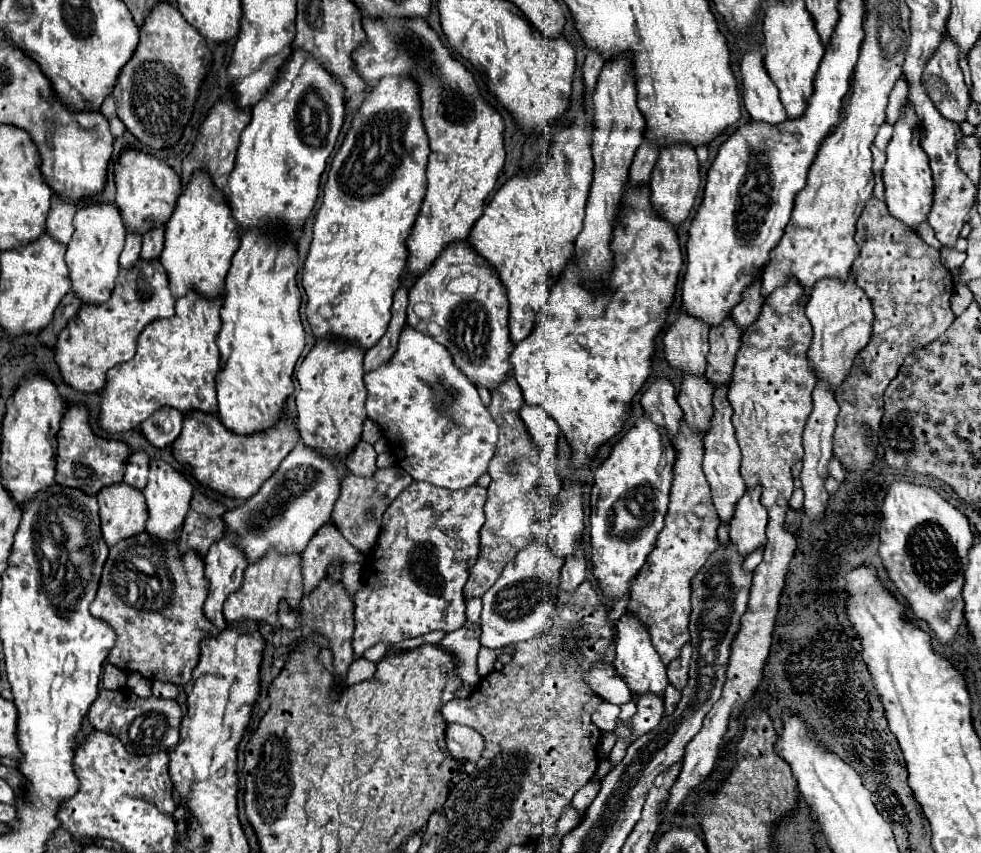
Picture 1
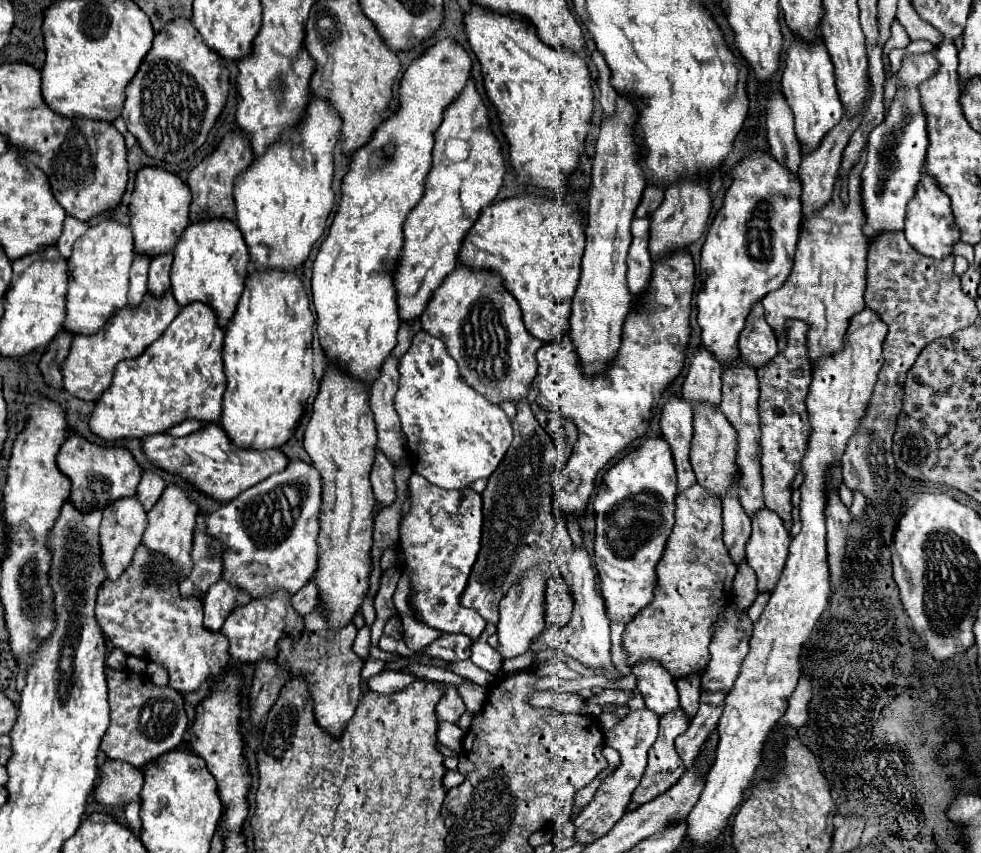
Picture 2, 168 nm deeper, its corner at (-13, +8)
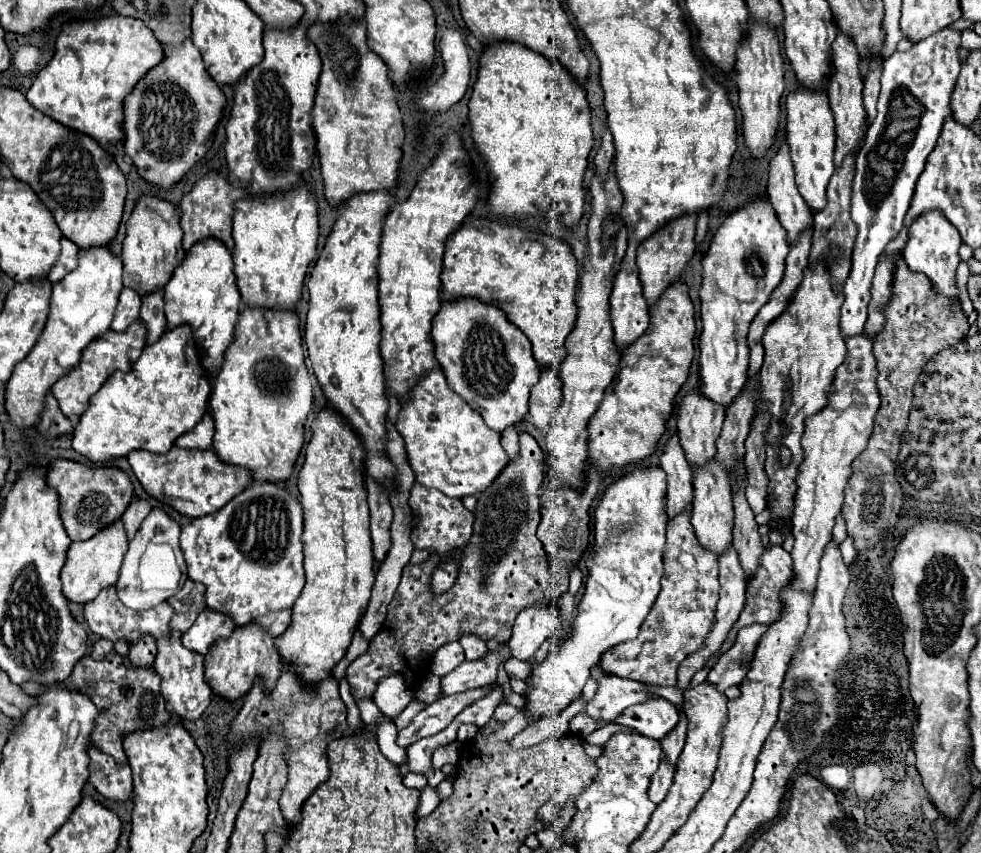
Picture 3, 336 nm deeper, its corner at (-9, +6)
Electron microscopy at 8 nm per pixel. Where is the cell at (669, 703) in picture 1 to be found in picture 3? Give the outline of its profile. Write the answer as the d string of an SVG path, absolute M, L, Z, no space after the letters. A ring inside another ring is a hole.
M662 757L660 767L658 767L658 771L652 775L650 787L648 787L648 797L650 797L652 803L660 803L660 801L666 797L668 789L670 789L672 783L674 783L674 771L676 771L676 765L668 763L668 759Z

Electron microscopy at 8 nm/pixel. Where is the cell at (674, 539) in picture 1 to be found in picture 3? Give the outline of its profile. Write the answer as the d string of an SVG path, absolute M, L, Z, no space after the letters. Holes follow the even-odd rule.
M682 511L682 515L668 521L662 589L644 619L638 637L620 643L602 655L600 665L604 671L650 685L676 685L678 667L686 655L692 655L706 645L706 635L710 635L710 627L714 625L714 611L720 593L718 557L698 543L690 515L692 511Z

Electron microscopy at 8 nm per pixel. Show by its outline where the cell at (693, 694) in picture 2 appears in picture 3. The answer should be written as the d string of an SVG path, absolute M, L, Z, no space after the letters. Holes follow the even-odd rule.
M680 709L678 727L674 727L674 731L670 731L670 735L666 735L666 737L660 741L662 751L666 753L666 757L668 757L670 763L676 763L676 761L678 761L678 755L682 753L682 747L684 747L684 743L686 743L686 723L688 723L688 719L686 719L684 711Z

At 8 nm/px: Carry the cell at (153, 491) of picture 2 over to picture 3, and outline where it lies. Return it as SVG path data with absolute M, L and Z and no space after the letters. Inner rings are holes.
M134 497L130 501L130 507L126 507L124 515L122 515L122 521L124 521L124 527L126 527L126 533L128 533L128 539L134 537L134 531L138 531L140 523L144 521L144 517L152 511L150 503L146 499L138 499Z

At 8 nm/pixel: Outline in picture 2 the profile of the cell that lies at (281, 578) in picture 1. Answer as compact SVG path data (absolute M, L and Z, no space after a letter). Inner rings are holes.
M278 593L274 599L250 601L242 609L234 609L234 613L224 621L224 625L220 629L222 635L226 635L226 639L230 643L228 651L230 651L232 663L248 665L248 663L256 663L262 659L274 659L276 657L276 641L282 635L290 635L294 643L298 641L298 637L304 629L304 619L294 617L294 613L290 613L290 605L286 605L286 601L290 601L290 595Z

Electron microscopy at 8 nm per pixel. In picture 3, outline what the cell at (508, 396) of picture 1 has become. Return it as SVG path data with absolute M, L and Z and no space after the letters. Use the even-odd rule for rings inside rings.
M520 433L520 453L514 461L510 461L498 479L482 491L478 497L476 505L476 523L474 523L474 533L470 539L470 545L466 547L466 559L460 565L458 581L456 585L442 593L442 595L432 595L430 593L430 575L434 569L434 563L438 563L436 557L428 557L420 565L408 565L402 573L402 581L398 585L398 591L388 605L388 615L378 631L378 635L370 641L370 649L366 655L358 657L356 661L350 663L346 677L352 689L354 699L360 697L372 697L378 679L392 673L402 673L412 685L412 681L422 679L424 675L424 655L432 655L440 645L448 641L456 641L462 633L476 633L478 637L486 639L496 639L498 643L506 643L512 635L512 625L516 615L532 605L532 603L554 604L560 597L560 593L568 590L569 574L552 575L548 569L548 559L546 559L546 549L542 547L542 541L536 537L536 529L540 523L540 495L538 489L544 481L544 469L546 469L546 455L540 449L538 441L530 433Z

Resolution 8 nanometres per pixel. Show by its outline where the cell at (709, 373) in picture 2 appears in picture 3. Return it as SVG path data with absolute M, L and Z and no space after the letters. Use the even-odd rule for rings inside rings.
M700 389L682 397L678 407L678 433L692 467L716 455L716 439L722 431L722 423L724 407L710 401Z

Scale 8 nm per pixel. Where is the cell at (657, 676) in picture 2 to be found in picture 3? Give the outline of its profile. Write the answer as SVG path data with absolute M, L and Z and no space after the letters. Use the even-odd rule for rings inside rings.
M650 697L644 703L628 707L616 723L628 725L646 737L662 739L676 727L678 709L664 697Z

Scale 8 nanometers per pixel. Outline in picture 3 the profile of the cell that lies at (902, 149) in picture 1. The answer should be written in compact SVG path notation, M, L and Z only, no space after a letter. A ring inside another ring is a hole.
M930 211L930 215L918 215L918 219L914 219L914 223L908 227L908 241L902 251L902 257L912 271L920 271L928 275L938 293L956 297L958 291L954 287L954 273L960 263L960 257L958 257L960 245L962 245L962 239L958 231L954 231L954 227L950 227L950 223L946 223L946 219L938 215L938 211Z

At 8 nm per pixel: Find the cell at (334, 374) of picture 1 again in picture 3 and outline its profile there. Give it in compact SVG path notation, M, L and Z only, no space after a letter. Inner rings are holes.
M324 407L310 425L310 441L306 447L306 461L298 475L298 489L304 509L304 571L306 585L292 607L292 625L276 639L284 663L294 663L304 681L322 681L330 675L334 665L344 657L352 633L366 611L370 591L374 585L374 555L370 555L370 513L364 489L364 459L366 449L360 435L348 421Z

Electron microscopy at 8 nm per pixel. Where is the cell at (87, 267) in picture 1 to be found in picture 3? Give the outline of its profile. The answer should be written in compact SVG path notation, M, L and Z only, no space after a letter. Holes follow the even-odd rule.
M88 247L78 251L78 267L54 283L50 299L50 317L36 343L36 347L14 367L14 373L6 385L6 409L16 425L36 425L44 409L46 391L72 369L82 349L98 335L110 329L118 297L122 291L122 259L112 253L110 247ZM58 367L62 371L58 371Z

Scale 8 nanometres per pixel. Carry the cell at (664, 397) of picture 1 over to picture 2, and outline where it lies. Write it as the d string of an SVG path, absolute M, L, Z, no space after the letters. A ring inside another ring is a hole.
M670 397L664 405L662 419L662 437L668 443L676 473L678 473L678 493L692 487L696 483L688 453L690 453L690 441L692 441L692 405L684 401L682 397Z

